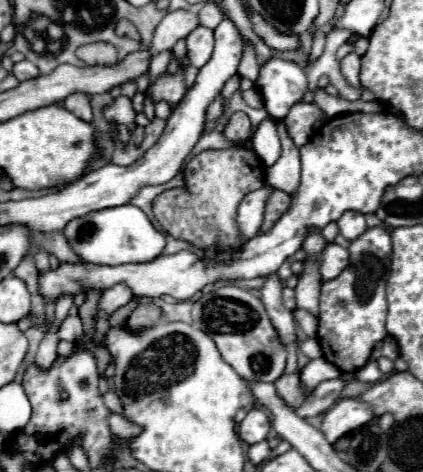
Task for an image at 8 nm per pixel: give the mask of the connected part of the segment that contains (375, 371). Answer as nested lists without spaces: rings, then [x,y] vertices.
[[[375,360],[369,362],[356,372],[356,378],[362,382],[374,383],[381,380],[383,374]]]

